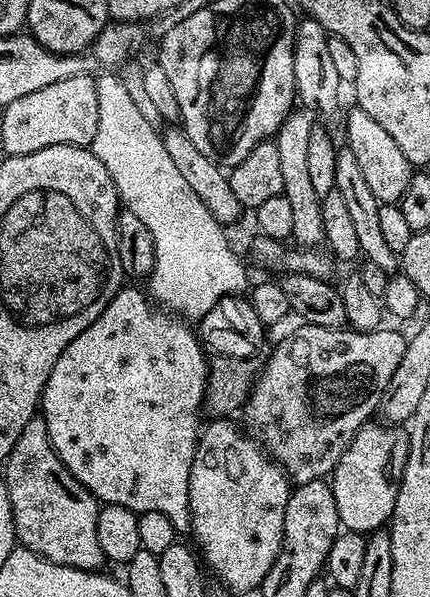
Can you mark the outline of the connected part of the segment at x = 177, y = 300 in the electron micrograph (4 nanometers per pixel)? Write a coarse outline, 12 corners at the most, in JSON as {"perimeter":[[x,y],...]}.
{"perimeter":[[116,73],[95,153],[147,224],[154,303],[199,320],[246,289],[222,223]]}

